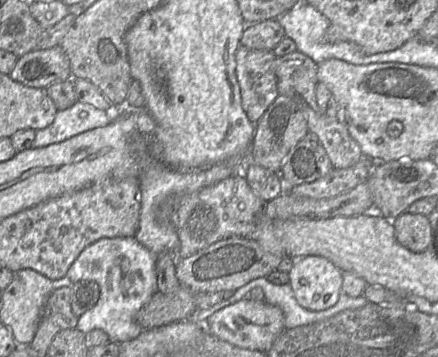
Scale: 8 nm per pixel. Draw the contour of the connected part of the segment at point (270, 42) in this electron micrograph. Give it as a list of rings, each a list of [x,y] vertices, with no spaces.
[[[277,19],[257,23],[246,23],[240,45],[255,50],[273,50],[285,37],[285,32]]]

